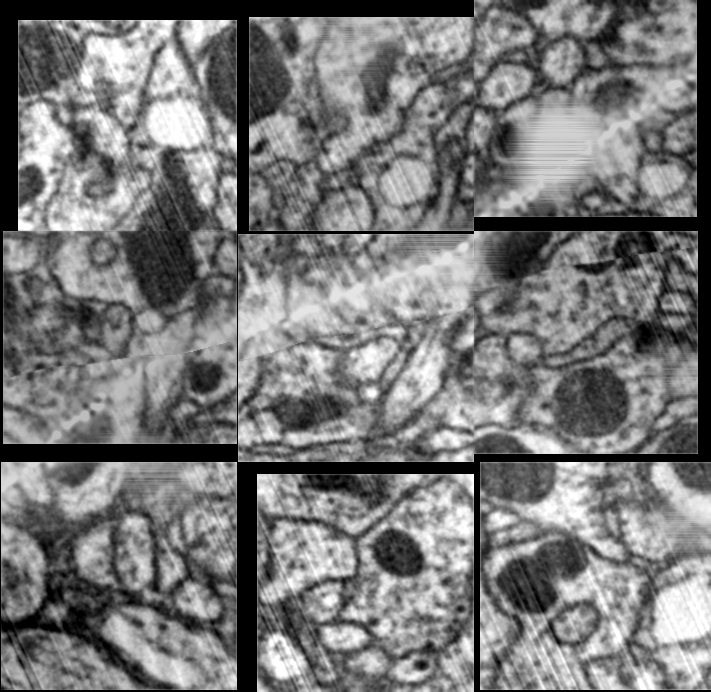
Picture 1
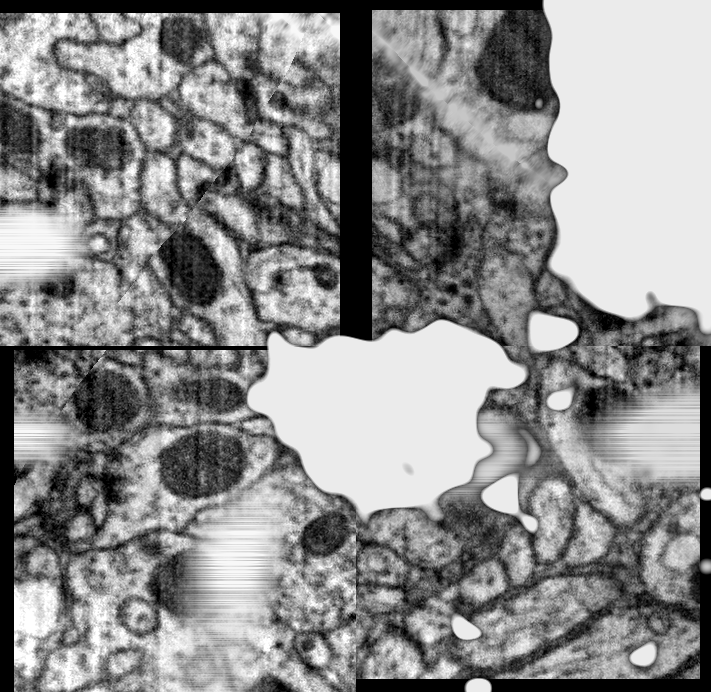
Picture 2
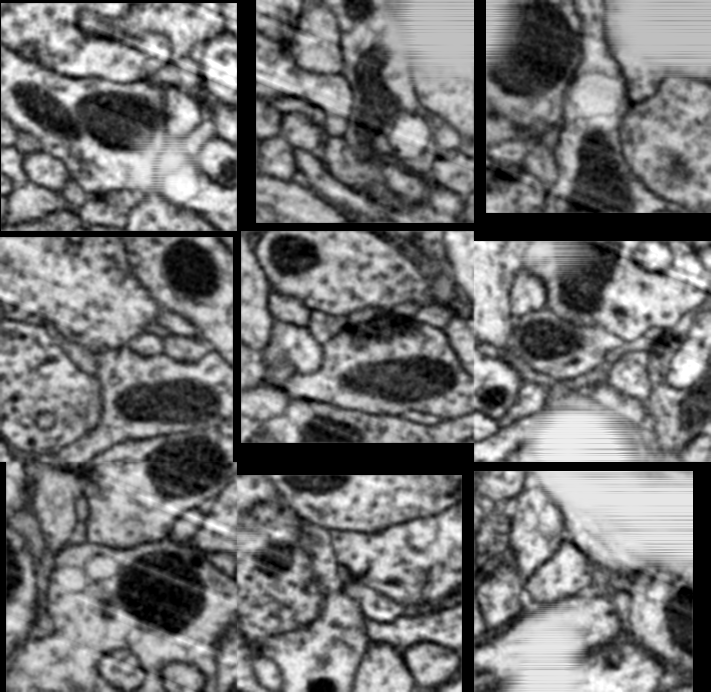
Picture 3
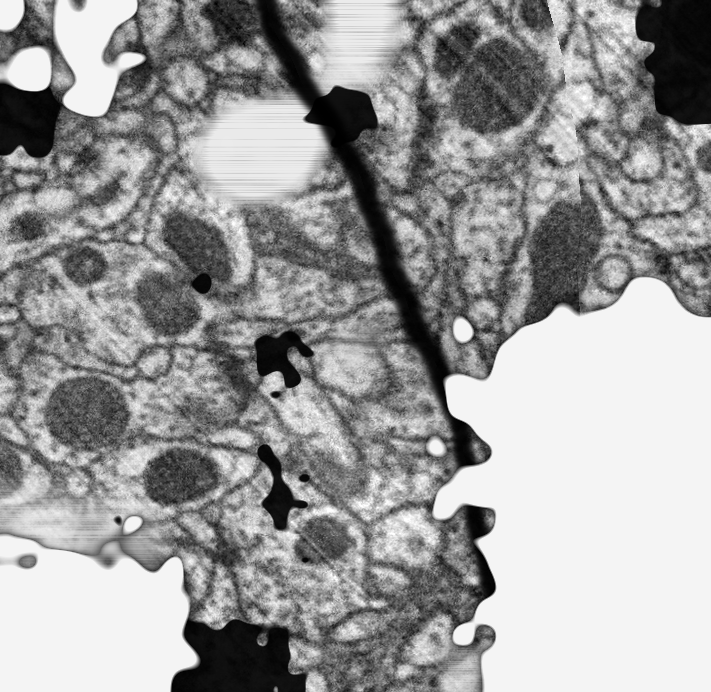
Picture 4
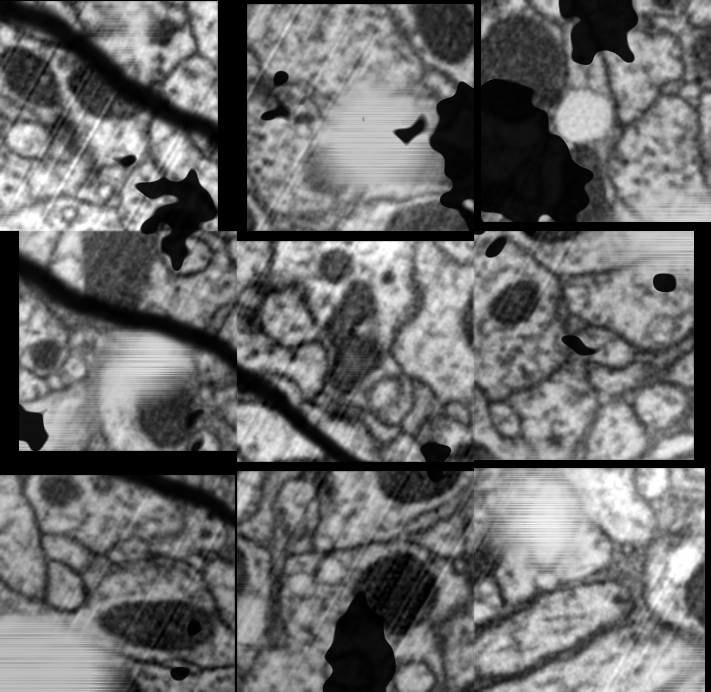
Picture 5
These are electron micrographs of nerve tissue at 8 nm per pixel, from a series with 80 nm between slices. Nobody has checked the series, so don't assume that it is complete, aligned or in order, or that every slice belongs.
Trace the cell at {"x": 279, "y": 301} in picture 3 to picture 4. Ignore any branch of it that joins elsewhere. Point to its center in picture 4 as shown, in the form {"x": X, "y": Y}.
{"x": 353, "y": 367}

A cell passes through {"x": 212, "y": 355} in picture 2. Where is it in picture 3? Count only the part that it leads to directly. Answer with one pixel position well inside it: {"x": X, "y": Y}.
{"x": 185, "y": 349}

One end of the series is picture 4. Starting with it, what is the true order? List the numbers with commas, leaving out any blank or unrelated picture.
4, 1, 2, 5, 3

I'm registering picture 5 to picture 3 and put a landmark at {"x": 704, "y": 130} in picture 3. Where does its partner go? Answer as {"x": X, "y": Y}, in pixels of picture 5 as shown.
{"x": 690, "y": 154}

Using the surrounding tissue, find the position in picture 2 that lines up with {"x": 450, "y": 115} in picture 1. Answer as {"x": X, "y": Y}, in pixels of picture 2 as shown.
{"x": 300, "y": 115}

